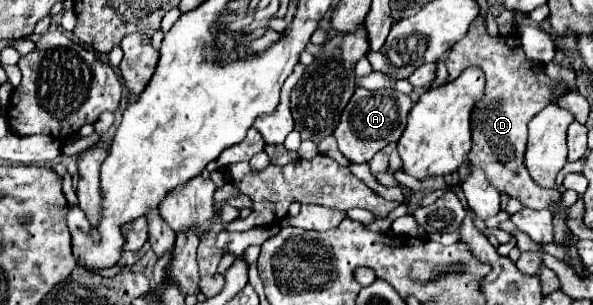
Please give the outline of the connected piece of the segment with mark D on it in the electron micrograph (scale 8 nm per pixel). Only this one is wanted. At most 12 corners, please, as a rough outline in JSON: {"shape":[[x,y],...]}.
{"shape":[[481,16],[447,58],[487,76],[467,154],[501,194],[547,208],[557,192],[525,170],[527,124],[555,84],[519,34],[491,38]]}

